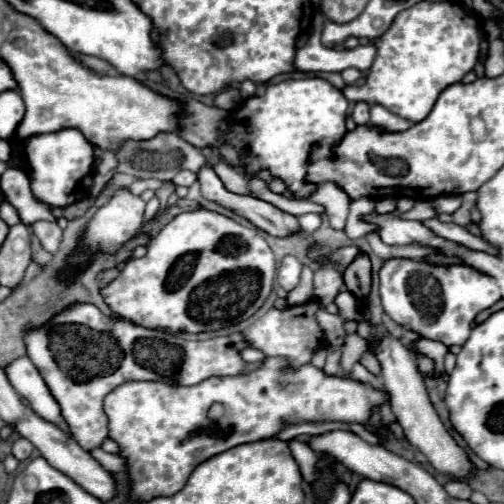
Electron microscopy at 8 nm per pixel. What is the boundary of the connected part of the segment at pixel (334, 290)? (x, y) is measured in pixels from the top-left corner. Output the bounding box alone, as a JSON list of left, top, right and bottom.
[315,261,343,307]

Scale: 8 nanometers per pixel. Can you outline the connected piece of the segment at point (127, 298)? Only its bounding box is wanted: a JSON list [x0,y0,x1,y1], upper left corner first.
[101,209,275,333]

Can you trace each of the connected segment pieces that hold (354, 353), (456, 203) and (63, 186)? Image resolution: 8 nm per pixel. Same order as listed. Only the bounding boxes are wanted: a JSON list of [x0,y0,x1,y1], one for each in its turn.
[[341,333,369,371],[433,195,461,213],[25,129,93,207]]

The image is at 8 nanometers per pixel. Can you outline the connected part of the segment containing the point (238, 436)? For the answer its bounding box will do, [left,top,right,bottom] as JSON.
[105,357,389,501]

